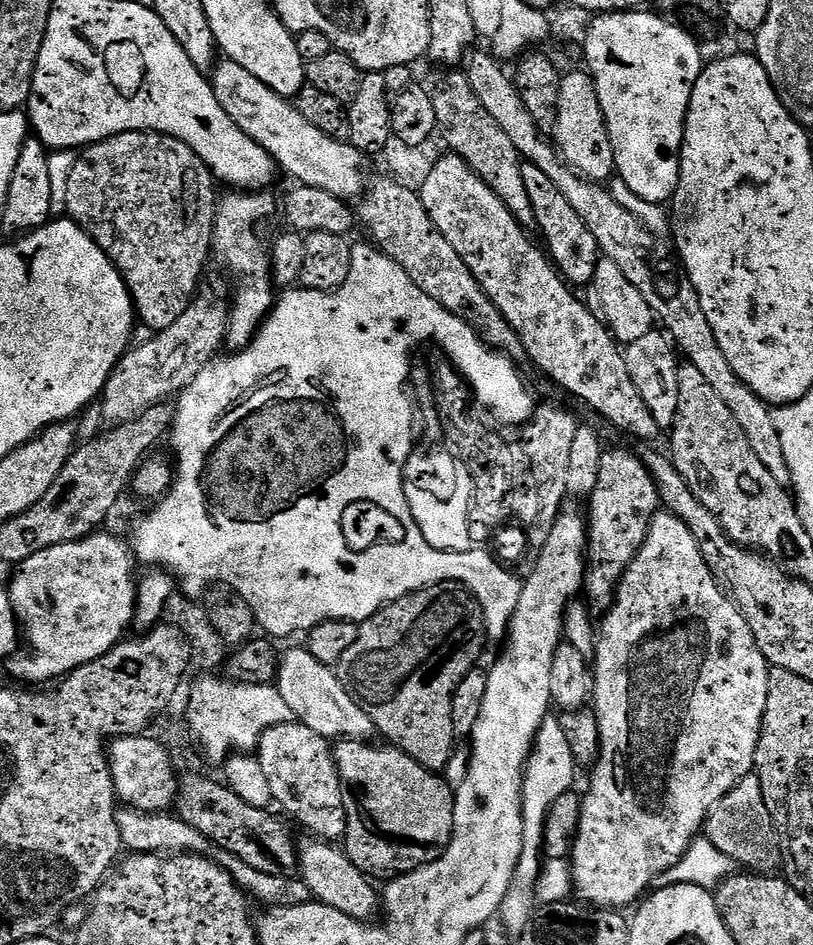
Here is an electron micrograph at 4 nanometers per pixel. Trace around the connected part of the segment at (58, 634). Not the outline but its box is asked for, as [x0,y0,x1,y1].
[7,530,138,686]

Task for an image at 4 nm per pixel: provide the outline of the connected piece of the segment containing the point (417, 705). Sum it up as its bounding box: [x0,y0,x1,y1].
[340,584,486,774]

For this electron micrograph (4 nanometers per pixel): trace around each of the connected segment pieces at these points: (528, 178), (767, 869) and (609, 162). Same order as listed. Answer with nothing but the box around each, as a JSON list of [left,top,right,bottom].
[[522,163,602,285],[702,774,782,874],[554,71,616,182]]

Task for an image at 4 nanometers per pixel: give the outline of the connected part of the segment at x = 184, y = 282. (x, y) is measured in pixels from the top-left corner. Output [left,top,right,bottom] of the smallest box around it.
[66,132,218,333]

